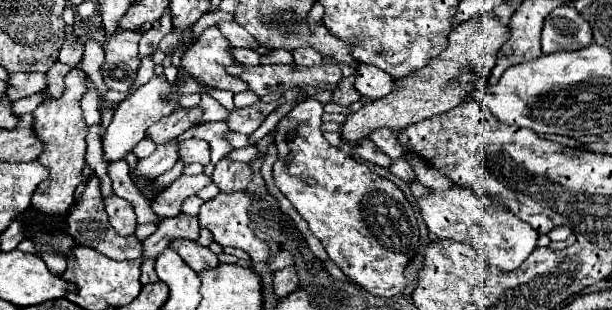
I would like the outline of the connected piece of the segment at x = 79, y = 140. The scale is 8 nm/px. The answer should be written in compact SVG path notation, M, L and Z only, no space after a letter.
M72 69L66 79L66 89L62 97L58 99L48 99L36 107L34 115L34 131L36 137L44 143L44 151L38 157L42 165L48 167L50 177L48 181L40 183L38 189L32 195L32 207L46 213L46 215L64 215L70 205L74 203L74 191L76 187L84 181L82 169L86 165L86 135L88 135L88 125L84 123L82 117L82 107L80 101L84 93L88 91L86 87L86 73L80 69Z

